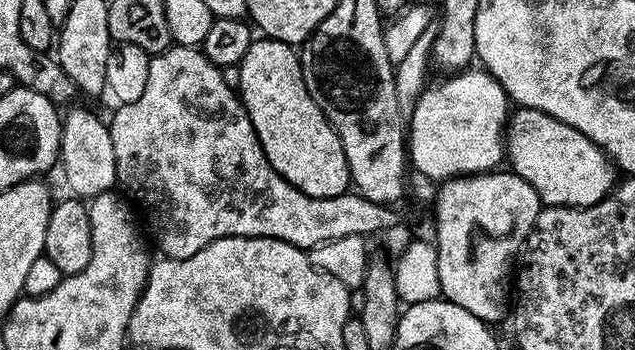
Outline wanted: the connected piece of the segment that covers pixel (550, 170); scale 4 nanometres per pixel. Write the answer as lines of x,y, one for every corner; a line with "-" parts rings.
517,107
506,125
506,160
511,171
530,182
544,206
594,206
606,198
618,180
611,160
586,134
536,108

